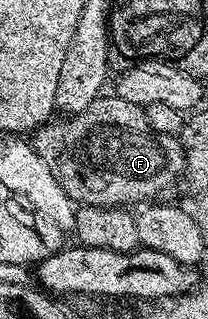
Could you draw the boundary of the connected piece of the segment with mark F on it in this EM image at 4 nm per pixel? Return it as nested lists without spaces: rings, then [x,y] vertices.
[[[117,97],[106,98],[98,98],[79,115],[54,117],[43,123],[32,135],[36,153],[76,205],[121,207],[157,200],[154,198],[161,191],[183,178],[183,144],[175,136],[156,134],[143,108]]]

